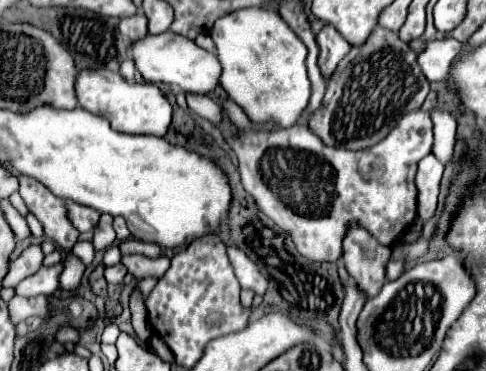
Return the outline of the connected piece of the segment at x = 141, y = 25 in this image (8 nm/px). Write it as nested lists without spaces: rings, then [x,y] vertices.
[[[138,12],[136,16],[120,18],[118,30],[120,30],[120,34],[126,36],[128,40],[136,42],[138,38],[144,38],[144,36],[148,34],[148,22],[146,22],[146,16],[144,16],[142,12]]]

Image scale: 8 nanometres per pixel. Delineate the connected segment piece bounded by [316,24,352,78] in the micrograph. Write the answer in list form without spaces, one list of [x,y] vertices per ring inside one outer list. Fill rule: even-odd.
[[[322,26],[322,30],[316,34],[316,42],[320,46],[320,56],[318,56],[318,66],[324,78],[330,78],[338,62],[350,52],[350,44],[338,34],[334,26]]]

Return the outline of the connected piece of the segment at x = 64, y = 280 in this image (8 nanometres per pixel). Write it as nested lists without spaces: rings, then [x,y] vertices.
[[[68,258],[66,264],[64,264],[64,272],[60,276],[62,290],[68,290],[68,292],[78,290],[80,288],[80,282],[82,282],[82,274],[84,274],[84,266],[78,260]]]

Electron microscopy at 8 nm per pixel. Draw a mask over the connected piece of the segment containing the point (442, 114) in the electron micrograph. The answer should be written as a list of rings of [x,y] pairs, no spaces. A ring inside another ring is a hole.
[[[444,108],[432,110],[432,122],[434,122],[434,144],[432,154],[446,166],[454,152],[454,140],[456,140],[456,120],[454,114]]]

